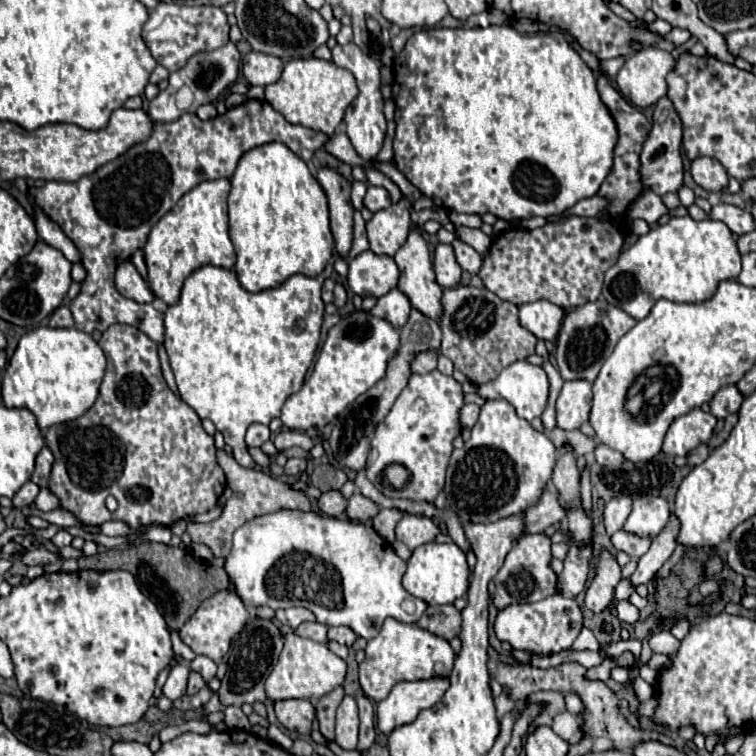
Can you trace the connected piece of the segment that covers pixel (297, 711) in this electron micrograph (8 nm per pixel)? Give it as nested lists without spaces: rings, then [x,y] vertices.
[[[278,700],[274,702],[274,710],[284,728],[298,734],[310,734],[314,722],[314,706],[310,700]]]

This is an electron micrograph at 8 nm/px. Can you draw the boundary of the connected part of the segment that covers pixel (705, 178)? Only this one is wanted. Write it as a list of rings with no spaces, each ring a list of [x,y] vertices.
[[[696,158],[692,162],[692,178],[708,192],[722,192],[728,186],[728,174],[724,166],[714,158]]]

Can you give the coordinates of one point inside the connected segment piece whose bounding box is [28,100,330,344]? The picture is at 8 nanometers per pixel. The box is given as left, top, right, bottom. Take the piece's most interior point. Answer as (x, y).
(191, 150)

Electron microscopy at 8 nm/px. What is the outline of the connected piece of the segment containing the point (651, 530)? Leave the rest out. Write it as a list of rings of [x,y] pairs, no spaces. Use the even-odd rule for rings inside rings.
[[[638,498],[622,530],[634,536],[654,538],[668,522],[670,508],[664,498]]]

